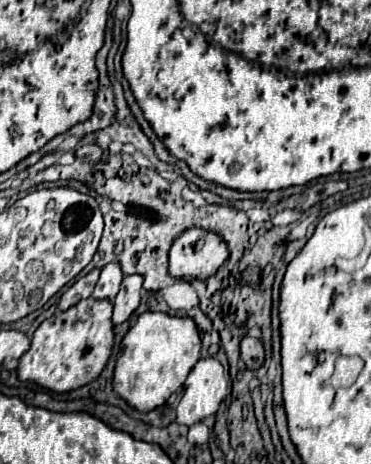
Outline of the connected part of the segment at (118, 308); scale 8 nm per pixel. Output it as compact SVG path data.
M129 275L123 279L121 289L113 301L113 323L115 325L127 321L129 315L139 307L141 283L143 283L143 277L139 275Z

